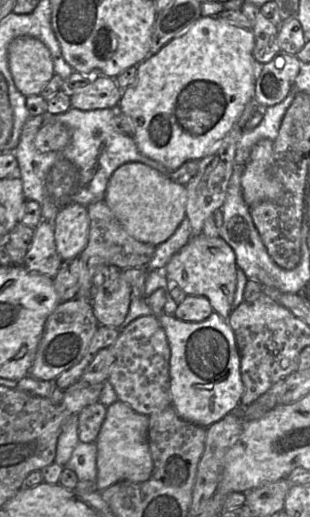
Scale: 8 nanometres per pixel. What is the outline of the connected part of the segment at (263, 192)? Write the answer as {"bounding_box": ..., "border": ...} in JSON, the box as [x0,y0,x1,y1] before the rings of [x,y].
{"bounding_box":[241,139,281,207],"border":[[[261,139],[251,149],[241,175],[242,195],[250,207],[263,201],[279,198],[281,184],[271,173],[273,141]]]}

